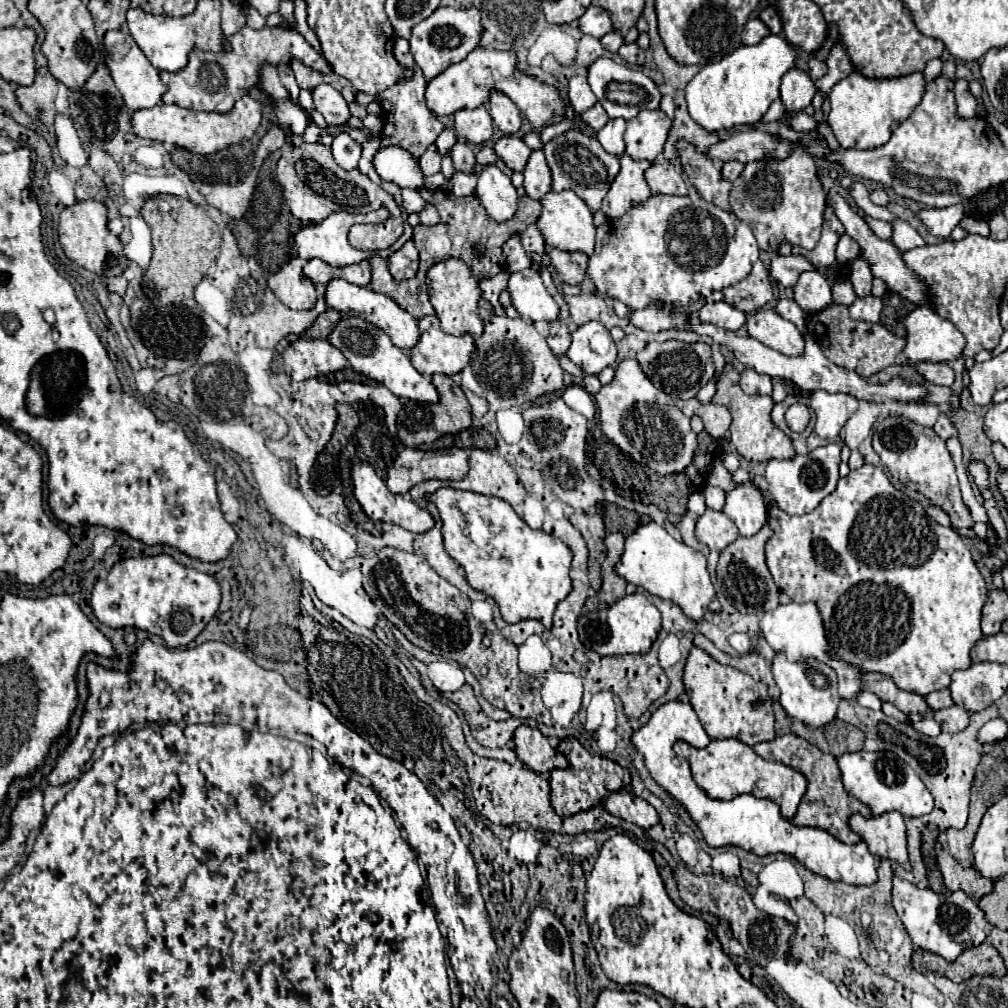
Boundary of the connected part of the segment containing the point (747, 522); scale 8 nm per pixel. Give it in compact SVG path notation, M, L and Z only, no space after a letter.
M754 482L736 484L728 490L722 512L738 526L742 536L754 536L766 524L766 502Z

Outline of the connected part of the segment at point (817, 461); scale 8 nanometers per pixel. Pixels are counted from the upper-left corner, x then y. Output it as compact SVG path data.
M828 444L808 452L806 456L796 454L792 460L770 460L766 464L766 480L774 502L788 514L804 514L814 510L822 498L834 492L838 482L840 466L840 444Z

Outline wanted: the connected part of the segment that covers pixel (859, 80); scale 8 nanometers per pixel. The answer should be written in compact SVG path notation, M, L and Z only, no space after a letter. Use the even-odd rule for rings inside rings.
M852 72L844 80L836 82L828 94L832 110L828 114L828 124L842 148L872 150L890 140L890 134L898 124L902 124L916 104L924 96L926 80L922 72L914 72L900 78L866 78L860 72Z

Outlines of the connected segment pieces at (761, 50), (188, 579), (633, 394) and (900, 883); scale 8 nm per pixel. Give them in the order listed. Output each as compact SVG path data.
M766 36L756 46L740 46L720 62L704 66L686 84L688 114L708 132L728 130L736 124L754 124L766 114L768 106L780 96L780 78L794 68L794 50L782 36Z
M168 554L116 562L108 576L96 582L90 598L90 606L102 624L110 628L140 628L160 636L170 648L188 646L212 620L218 604L218 582L204 572L178 564Z
M636 358L618 362L614 380L608 386L602 386L594 400L598 404L598 416L604 434L636 462L650 466L658 474L684 472L692 462L696 450L696 434L690 428L690 418L678 410L666 392L658 390L646 378Z
M894 876L892 886L892 904L896 914L900 916L906 932L912 938L912 944L942 956L948 962L954 962L962 950L968 946L978 946L986 940L992 930L992 924L984 918L984 912L978 904L966 896L962 890L936 894L930 888L918 888L912 882Z

